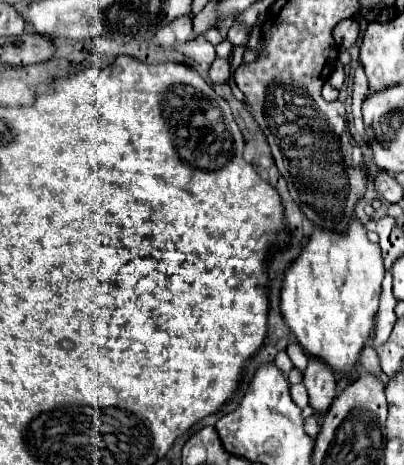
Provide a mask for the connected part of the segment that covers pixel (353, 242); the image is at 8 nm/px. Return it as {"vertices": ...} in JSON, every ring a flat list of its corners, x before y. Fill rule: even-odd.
{"vertices":[[358,219,346,235,314,229,300,257,286,269,280,301,286,327,308,357,326,363,336,375,354,379,360,355,372,339,384,271,380,247,368,241]]}

